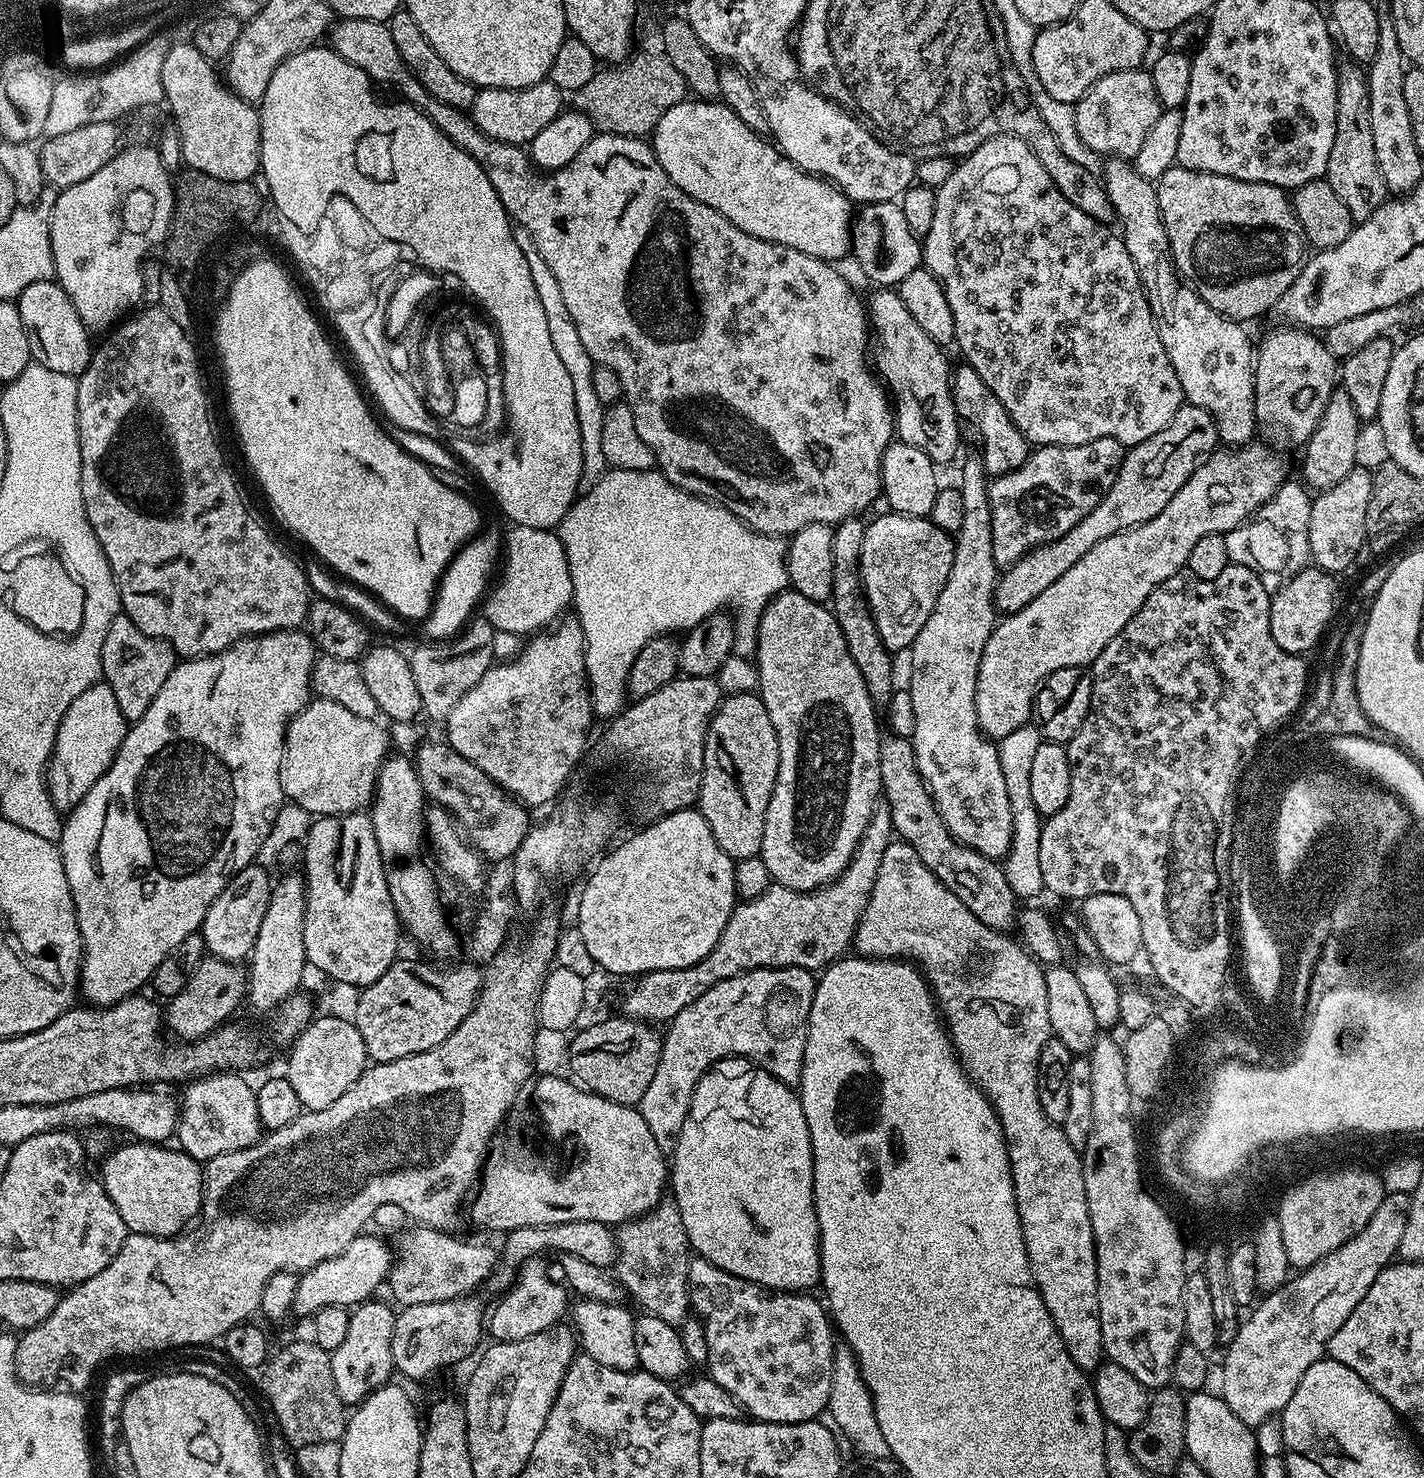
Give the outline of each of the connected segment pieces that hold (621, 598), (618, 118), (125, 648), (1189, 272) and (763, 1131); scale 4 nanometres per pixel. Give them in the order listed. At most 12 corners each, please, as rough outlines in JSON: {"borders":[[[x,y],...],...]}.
{"borders":[[[614,468],[558,526],[597,717],[655,636],[734,613],[756,651],[781,537]],[[663,51],[571,93],[601,133],[647,137],[689,95]],[[128,616],[102,642],[103,683],[125,720],[149,709],[177,663]],[[1179,166],[1155,186],[1176,271],[1237,322],[1306,263],[1289,193]],[[700,1079],[670,1156],[691,1251],[777,1292],[820,1284],[799,1095]]]}

